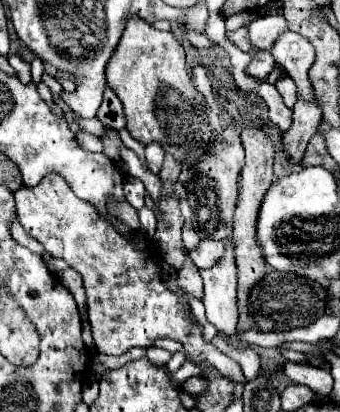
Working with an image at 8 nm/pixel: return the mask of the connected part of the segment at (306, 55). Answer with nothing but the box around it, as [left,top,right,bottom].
[273,31,315,97]

